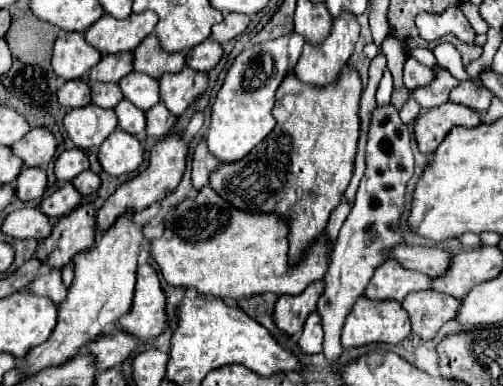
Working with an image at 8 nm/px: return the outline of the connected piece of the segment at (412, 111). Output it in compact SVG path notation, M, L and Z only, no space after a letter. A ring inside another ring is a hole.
M412 96L406 101L401 110L399 111L399 116L403 123L409 124L412 123L421 110L420 105L414 100Z

